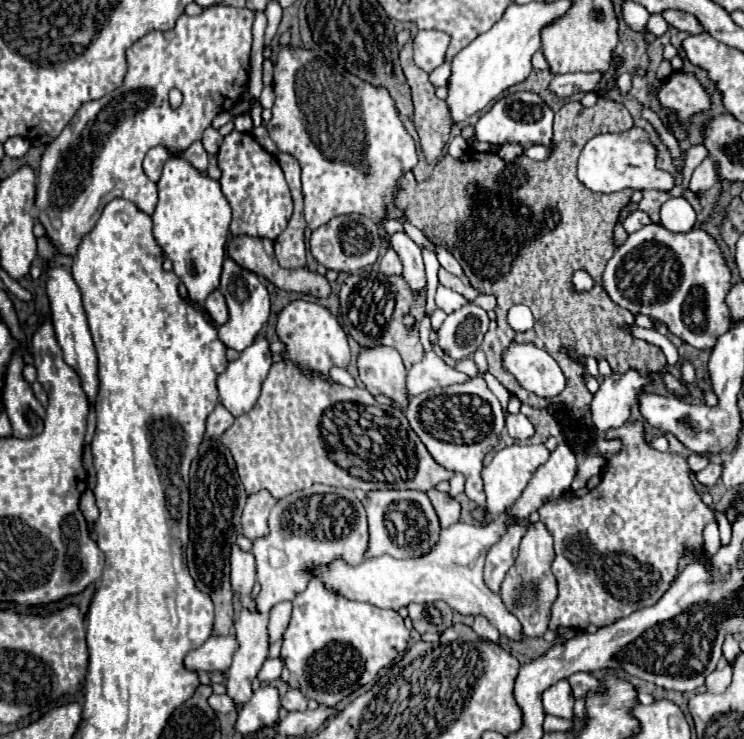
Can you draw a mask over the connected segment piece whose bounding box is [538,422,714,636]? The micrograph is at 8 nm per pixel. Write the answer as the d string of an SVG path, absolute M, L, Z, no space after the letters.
M640 422L608 430L604 436L622 438L626 448L606 464L600 484L584 496L560 498L538 510L540 520L554 536L556 558L552 562L552 572L558 580L560 594L552 606L550 630L556 632L556 636L558 628L586 630L588 624L604 626L616 618L632 614L638 608L656 604L676 578L684 548L696 548L696 556L704 554L702 528L706 522L714 520L712 510L700 500L690 480L686 460L678 454L650 448L644 442Z

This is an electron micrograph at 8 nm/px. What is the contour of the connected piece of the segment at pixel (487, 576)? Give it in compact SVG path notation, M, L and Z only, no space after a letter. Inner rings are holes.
M524 524L512 526L506 532L506 536L502 536L502 540L490 548L486 556L486 566L484 566L484 584L488 584L492 592L500 592L500 582L504 580L504 574L516 560L518 544L524 532L526 532Z

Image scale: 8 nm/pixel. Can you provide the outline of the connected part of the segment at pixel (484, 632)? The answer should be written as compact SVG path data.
M476 616L472 628L474 628L474 632L476 632L480 638L498 642L498 632L496 632L496 628L492 628L492 624L488 624L488 618L486 618L486 616Z

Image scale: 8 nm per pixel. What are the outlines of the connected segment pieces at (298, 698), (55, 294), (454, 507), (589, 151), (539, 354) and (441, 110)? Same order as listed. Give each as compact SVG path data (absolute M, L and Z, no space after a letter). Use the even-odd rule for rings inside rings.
M290 688L280 702L282 702L282 708L286 708L288 712L296 712L296 710L302 712L302 710L306 710L306 698L294 688Z
M66 268L50 270L46 288L48 288L48 298L50 298L54 330L56 330L58 344L64 352L64 360L80 376L80 386L86 392L88 404L94 406L100 382L98 382L98 376L96 376L96 350L94 350L92 336L90 336L90 330L88 330L88 322L86 322L86 314L84 314L84 308L82 308L82 302L80 302L80 290L78 290L72 274Z
M436 488L428 490L426 494L428 494L430 502L432 502L434 508L436 508L436 514L438 514L438 518L440 518L442 528L448 528L450 524L454 524L454 522L460 520L460 504L458 504L450 494L438 492Z
M630 128L620 134L600 134L600 136L594 136L592 140L588 140L588 144L584 146L584 150L578 158L578 180L592 192L604 192L604 194L618 192L624 188L632 188L632 190L656 188L660 192L668 192L674 186L674 176L670 172L658 170L654 166L654 162L656 162L656 150L654 150L654 146L648 144L648 134L642 128Z
M512 344L504 354L504 366L522 388L538 396L552 398L564 390L564 374L556 360L532 344Z
M408 40L402 48L400 48L400 64L404 70L404 76L410 84L412 90L412 102L414 102L414 116L412 116L412 124L418 132L420 138L420 148L427 162L435 164L437 159L442 156L444 146L448 144L448 134L450 134L450 122L448 122L448 108L444 104L444 100L438 100L434 94L434 86L428 80L428 74L424 70L420 70L414 60L412 60L412 40Z

